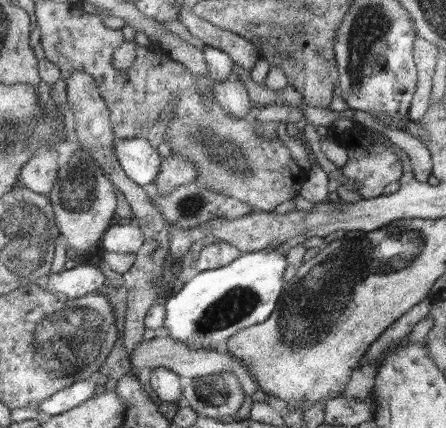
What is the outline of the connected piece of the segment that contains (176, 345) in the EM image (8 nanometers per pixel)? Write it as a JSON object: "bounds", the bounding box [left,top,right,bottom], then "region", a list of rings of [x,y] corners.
{"bounds":[130,336,259,396],"region":[[[170,336],[143,339],[130,352],[130,358],[131,367],[137,369],[137,371],[140,371],[141,369],[165,368],[171,370],[175,375],[179,375],[181,378],[187,377],[188,379],[209,376],[209,374],[219,374],[219,372],[231,372],[231,374],[237,376],[237,379],[247,396],[251,396],[259,390],[257,381],[255,381],[255,377],[251,375],[249,367],[243,365],[243,363],[232,354],[229,354],[228,352],[222,354],[216,350],[205,350],[204,348],[195,350],[194,348],[189,348],[182,342],[173,340]]]}

